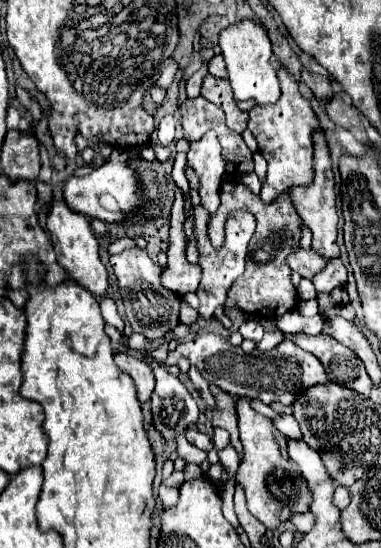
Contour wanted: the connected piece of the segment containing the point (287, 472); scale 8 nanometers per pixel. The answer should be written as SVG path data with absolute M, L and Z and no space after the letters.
M239 398L237 416L243 444L243 462L237 472L237 482L245 490L249 512L261 524L265 524L267 530L275 530L283 522L291 520L293 514L309 512L311 492L307 488L305 478L299 474L297 464L293 464L293 460L287 456L285 436L273 426L273 422L257 414L247 398Z

